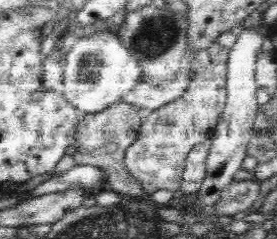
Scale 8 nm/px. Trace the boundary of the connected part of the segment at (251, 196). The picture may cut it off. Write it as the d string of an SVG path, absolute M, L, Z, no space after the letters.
M250 180L230 182L215 204L217 214L238 217L242 212L256 202L260 193L260 183Z

